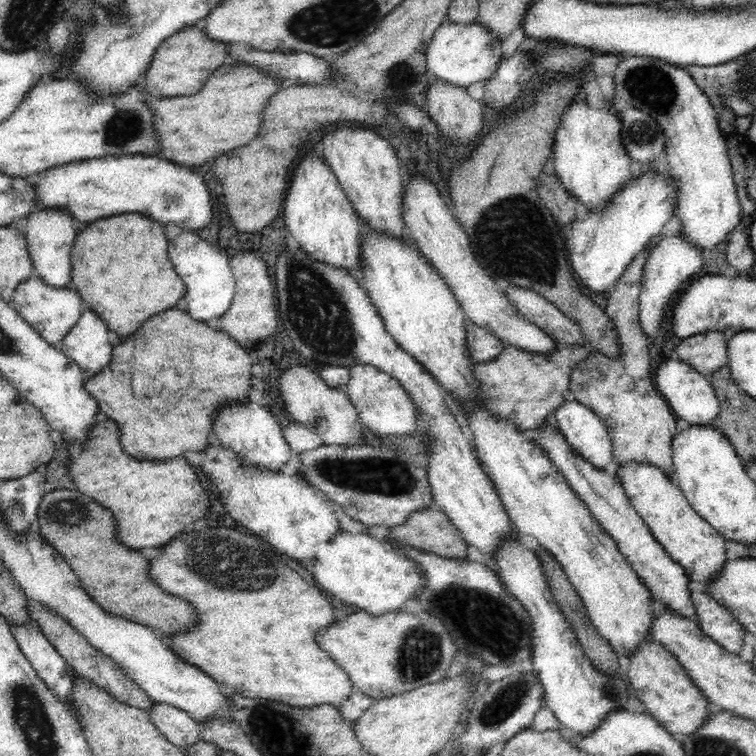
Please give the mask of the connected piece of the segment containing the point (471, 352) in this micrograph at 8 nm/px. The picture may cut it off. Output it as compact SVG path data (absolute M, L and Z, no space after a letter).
M471 322L467 324L466 351L472 362L482 364L494 360L507 346L494 333L478 327Z

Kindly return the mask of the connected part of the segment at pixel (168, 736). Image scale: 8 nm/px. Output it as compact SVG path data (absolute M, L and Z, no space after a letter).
M153 701L149 719L165 740L176 747L192 746L201 741L202 729L198 722L182 709L171 704Z

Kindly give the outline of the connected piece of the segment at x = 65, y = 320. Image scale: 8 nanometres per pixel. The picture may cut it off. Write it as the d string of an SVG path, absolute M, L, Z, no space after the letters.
M35 274L20 284L9 304L52 346L60 345L66 333L70 332L82 315L82 298L78 292L68 288L52 288Z

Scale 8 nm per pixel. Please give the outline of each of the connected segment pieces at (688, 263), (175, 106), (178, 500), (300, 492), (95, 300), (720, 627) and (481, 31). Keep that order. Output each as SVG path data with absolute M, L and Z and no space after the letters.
M679 234L664 236L655 243L651 256L647 258L642 278L642 293L639 297L640 329L646 335L647 344L658 344L664 338L664 324L670 306L674 304L672 298L679 296L684 288L688 287L697 276L698 270L703 266L703 253L700 247L687 241L685 236Z
M230 62L214 70L194 96L152 100L150 108L154 112L162 154L176 164L198 166L248 144L262 126L262 110L283 85L282 79L254 65Z
M114 420L97 422L90 430L86 444L80 447L78 456L68 462L68 473L76 484L78 491L90 496L104 508L108 508L114 518L118 520L118 540L128 548L158 548L162 544L168 544L174 540L174 536L180 536L184 528L210 512L210 496L202 488L194 468L180 456L167 460L150 460L136 462L135 458L128 458L122 449L120 442L120 428L114 424Z
M208 444L206 450L202 450L200 454L202 454L202 474L208 476L210 482L216 486L217 490L220 490L226 512L234 520L238 520L242 526L246 526L252 532L266 538L278 552L286 554L288 558L296 558L296 562L308 564L310 560L318 558L320 544L334 540L342 531L338 514L334 511L336 504L330 504L330 500L325 497L323 492L310 486L301 475L286 475L281 472L270 472L263 470L263 468L250 466L238 458L235 452L221 444L218 447Z
M130 213L96 220L82 234L77 234L71 258L71 281L86 300L88 308L106 322L108 331L116 332L121 338L134 334L148 318L178 304L178 300L186 294L186 284L174 272L174 266L168 258L168 240L164 236L164 226L146 218L146 215Z
M695 590L691 594L695 618L702 632L728 652L737 654L748 633L732 613L714 600L708 592Z
M442 20L434 32L426 51L427 72L430 77L443 80L454 86L468 88L476 82L484 82L496 72L502 59L501 41L481 24L456 24L451 20Z

